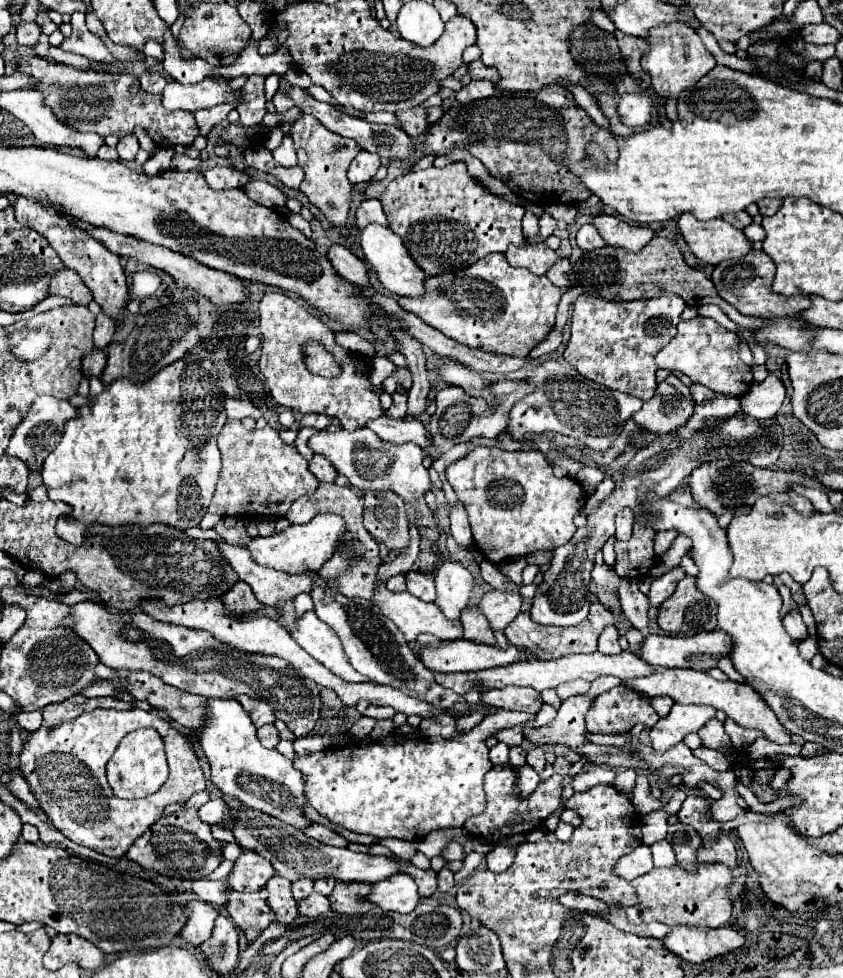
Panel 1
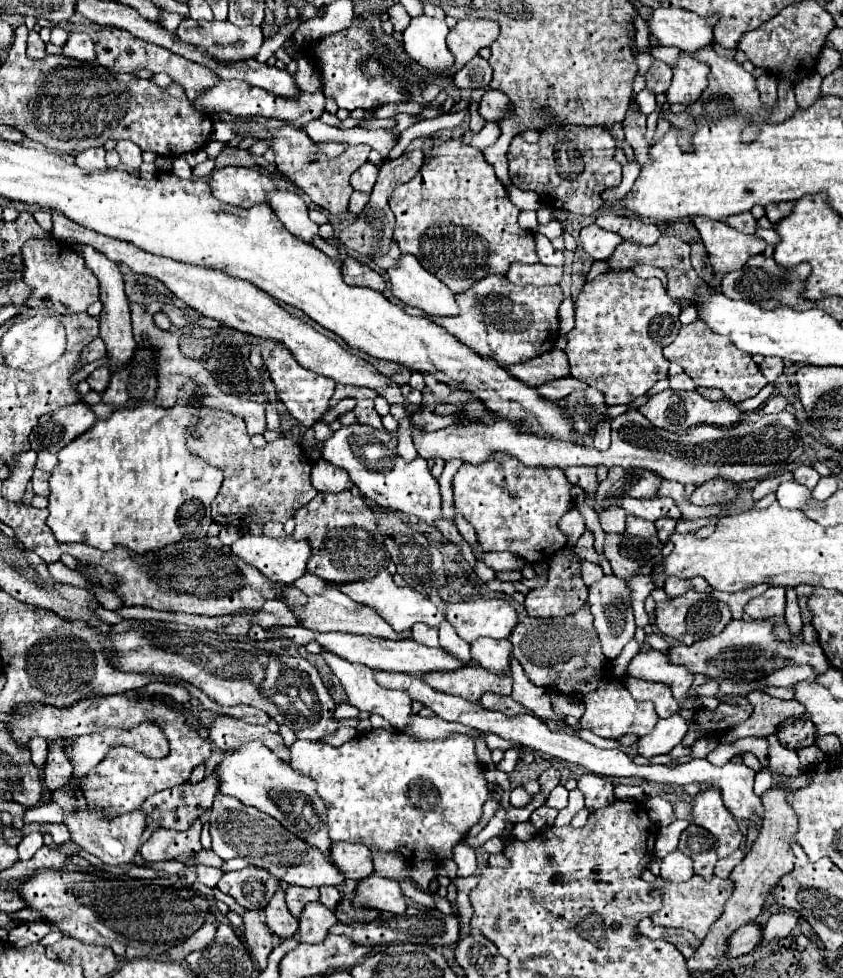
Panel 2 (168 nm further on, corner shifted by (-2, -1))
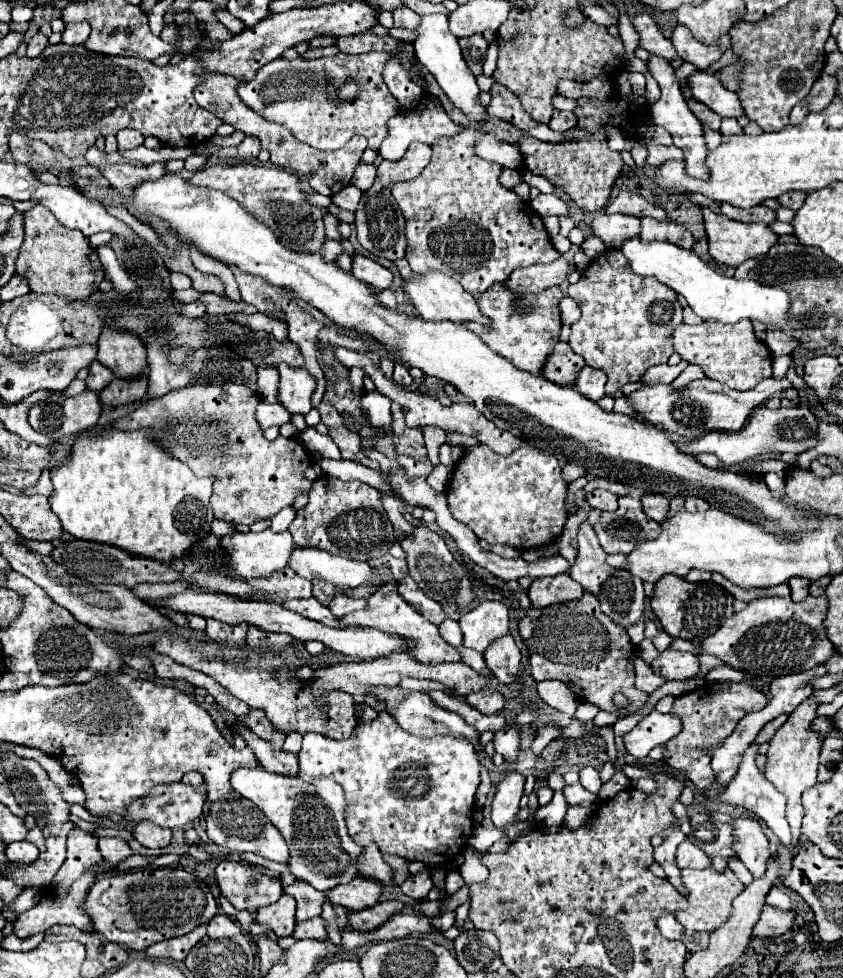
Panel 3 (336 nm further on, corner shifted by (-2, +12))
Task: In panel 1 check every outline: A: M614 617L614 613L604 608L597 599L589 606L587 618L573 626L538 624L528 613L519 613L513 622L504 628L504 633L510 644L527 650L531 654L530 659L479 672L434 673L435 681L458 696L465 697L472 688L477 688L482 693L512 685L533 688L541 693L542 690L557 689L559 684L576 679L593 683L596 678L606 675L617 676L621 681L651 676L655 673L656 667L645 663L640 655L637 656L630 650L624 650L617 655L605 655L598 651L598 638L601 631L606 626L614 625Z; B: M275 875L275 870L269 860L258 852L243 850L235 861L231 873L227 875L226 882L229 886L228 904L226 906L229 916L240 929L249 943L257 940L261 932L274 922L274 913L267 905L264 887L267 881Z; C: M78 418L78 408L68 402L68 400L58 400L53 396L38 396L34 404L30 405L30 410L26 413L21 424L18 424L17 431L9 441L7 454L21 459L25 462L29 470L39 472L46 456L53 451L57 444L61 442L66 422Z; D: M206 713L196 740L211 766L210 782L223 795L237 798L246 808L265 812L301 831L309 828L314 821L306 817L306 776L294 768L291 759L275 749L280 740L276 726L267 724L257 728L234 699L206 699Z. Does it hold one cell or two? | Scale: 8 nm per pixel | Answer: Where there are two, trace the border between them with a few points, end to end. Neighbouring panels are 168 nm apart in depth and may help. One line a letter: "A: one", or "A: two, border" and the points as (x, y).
A: two, border (597, 651), (569, 653), (544, 660), (531, 658)
B: two, border (230, 890), (250, 892), (263, 890)
C: one
D: two, border (258, 728), (256, 731), (258, 739), (266, 747), (274, 749)

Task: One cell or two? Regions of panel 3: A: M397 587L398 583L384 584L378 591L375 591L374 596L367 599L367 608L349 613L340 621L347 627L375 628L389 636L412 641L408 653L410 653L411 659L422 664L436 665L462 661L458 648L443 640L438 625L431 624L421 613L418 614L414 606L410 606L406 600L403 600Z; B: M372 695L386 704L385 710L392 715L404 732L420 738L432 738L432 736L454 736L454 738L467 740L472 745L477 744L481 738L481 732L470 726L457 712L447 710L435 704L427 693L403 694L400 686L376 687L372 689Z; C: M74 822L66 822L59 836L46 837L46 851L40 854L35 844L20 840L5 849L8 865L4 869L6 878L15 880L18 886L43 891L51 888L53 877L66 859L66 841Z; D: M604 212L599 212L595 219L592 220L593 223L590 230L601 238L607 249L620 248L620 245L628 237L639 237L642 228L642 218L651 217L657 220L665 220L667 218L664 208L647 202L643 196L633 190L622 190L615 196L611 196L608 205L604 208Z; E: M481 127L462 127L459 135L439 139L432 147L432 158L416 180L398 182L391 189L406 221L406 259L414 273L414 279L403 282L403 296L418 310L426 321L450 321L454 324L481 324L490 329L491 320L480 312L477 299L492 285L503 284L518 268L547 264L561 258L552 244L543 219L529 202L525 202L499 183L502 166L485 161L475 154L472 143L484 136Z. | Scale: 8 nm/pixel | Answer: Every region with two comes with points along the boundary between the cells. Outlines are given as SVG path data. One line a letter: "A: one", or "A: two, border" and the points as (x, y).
A: one
B: one
C: two, border (40, 854), (32, 864), (27, 866), (20, 866), (11, 861), (8, 862)
D: two, border (605, 213), (629, 213), (641, 218)
E: two, border (414, 273), (425, 273), (432, 270), (440, 271), (453, 278), (476, 299)

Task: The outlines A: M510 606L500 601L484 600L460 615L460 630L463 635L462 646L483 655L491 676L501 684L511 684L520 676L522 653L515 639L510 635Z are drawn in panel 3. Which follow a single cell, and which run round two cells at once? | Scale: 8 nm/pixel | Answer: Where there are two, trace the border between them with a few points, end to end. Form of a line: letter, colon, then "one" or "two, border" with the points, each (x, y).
A: two, border (509, 635), (503, 635), (498, 638), (483, 654)

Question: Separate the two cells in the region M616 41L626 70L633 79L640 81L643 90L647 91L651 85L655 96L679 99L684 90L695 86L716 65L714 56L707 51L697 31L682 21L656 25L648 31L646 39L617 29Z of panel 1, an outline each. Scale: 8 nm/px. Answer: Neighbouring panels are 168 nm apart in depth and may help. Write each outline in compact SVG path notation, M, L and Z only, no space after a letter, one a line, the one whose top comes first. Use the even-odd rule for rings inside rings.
M674 21L654 26L647 33L647 53L641 59L642 68L650 75L650 85L655 96L679 99L679 95L695 86L716 65L713 55L703 45L693 27Z
M616 31L616 41L623 55L626 70L633 79L640 81L640 87L647 91L650 88L650 75L642 68L641 59L647 53L647 41L643 38L633 37L624 32Z

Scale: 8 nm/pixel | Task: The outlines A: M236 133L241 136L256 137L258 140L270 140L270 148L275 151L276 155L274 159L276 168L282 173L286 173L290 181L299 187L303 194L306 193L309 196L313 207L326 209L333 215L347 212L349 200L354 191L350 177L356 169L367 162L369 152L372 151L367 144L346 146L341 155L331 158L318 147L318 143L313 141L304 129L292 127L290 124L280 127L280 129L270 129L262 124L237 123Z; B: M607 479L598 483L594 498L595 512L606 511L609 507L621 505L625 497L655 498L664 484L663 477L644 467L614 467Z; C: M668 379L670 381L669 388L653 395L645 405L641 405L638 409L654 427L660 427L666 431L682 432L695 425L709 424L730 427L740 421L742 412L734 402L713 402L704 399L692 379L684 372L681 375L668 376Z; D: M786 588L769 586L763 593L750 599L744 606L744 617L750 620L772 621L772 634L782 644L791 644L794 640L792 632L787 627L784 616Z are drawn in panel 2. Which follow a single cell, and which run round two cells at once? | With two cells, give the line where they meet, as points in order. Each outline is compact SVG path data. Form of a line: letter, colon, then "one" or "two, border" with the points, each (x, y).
A: one
B: one
C: two, border (669, 388), (672, 387), (677, 390), (696, 389)
D: one

